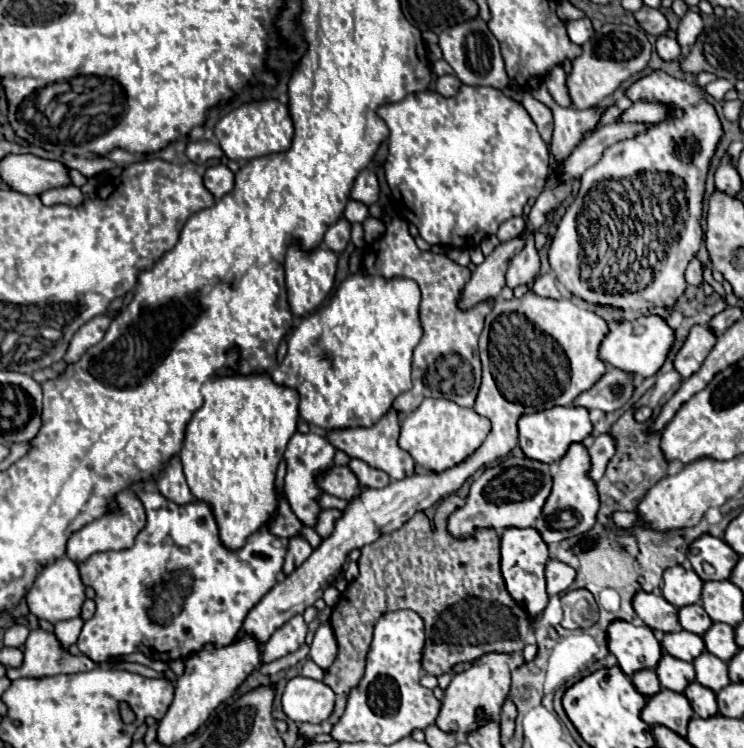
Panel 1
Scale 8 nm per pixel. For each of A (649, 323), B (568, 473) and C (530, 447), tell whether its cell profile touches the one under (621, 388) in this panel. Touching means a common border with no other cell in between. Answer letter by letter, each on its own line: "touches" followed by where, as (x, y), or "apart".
A: touches (620, 370)
B: apart
C: touches (581, 407)

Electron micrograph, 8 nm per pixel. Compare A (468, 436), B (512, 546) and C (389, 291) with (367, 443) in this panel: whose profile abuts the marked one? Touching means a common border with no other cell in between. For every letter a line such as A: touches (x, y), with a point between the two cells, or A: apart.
A: touches (401, 447)
B: apart
C: touches (360, 425)

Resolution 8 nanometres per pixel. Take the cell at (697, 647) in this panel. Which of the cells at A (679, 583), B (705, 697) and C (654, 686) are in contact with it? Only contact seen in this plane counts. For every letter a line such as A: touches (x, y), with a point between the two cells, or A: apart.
A: apart
B: apart
C: apart

